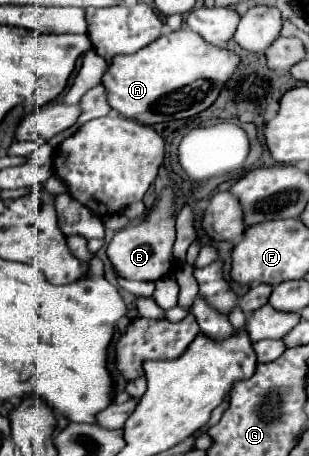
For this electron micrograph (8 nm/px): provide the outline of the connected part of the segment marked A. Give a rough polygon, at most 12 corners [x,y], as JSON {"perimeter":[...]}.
{"perimeter":[[177,30],[113,64],[89,50],[63,102],[101,84],[141,124],[207,110],[241,64]]}

